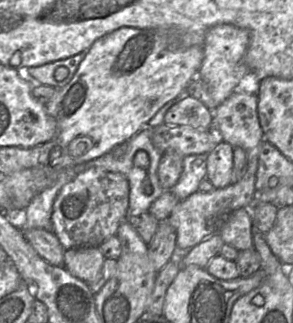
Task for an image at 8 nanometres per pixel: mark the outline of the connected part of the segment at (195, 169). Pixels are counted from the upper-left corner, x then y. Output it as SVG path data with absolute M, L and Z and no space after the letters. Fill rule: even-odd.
M207 153L191 154L183 158L183 170L178 182L170 189L181 201L198 191L200 182L206 178Z

